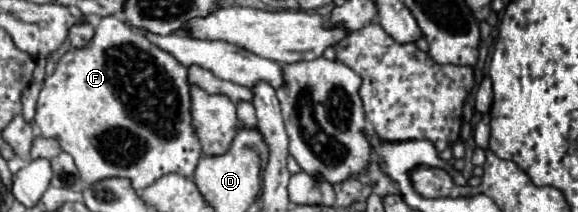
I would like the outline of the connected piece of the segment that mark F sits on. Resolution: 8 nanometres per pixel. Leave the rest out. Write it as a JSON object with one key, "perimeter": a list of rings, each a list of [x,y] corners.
{"perimeter":[[[105,16],[85,48],[73,48],[57,62],[55,72],[45,78],[39,94],[35,124],[43,138],[55,138],[73,156],[87,184],[105,178],[127,178],[133,190],[141,192],[169,172],[193,176],[201,158],[201,144],[191,126],[191,94],[185,66],[117,16]]]}

